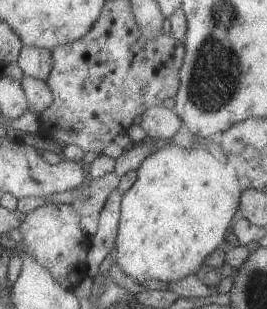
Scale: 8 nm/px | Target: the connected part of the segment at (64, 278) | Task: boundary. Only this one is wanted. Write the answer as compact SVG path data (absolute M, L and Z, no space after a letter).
M47 204L33 210L24 221L21 232L27 247L24 253L31 254L42 267L56 279L60 286L75 289L87 275L87 251L89 237L83 233L79 212L73 204Z

